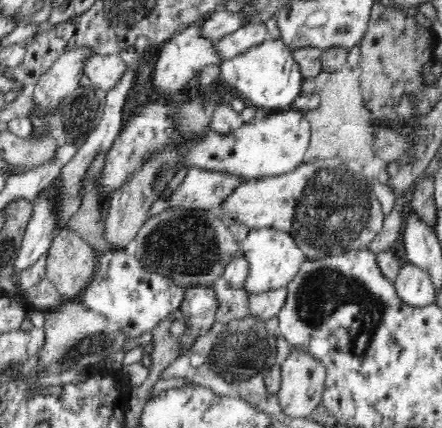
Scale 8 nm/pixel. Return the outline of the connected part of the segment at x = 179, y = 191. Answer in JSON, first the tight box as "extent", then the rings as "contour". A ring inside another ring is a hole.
{"extent":[170,168,246,209],"contour":[[[193,168],[189,175],[173,190],[170,208],[218,209],[222,203],[246,180],[233,174]]]}

